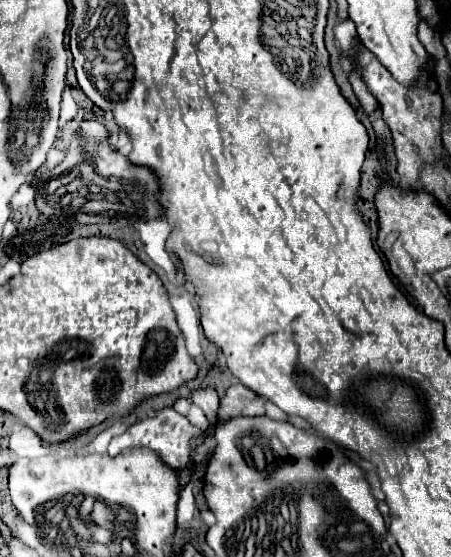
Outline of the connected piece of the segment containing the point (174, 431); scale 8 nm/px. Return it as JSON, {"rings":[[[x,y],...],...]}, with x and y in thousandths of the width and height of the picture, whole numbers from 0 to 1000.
{"rings":[[[361,732],[361,736],[353,736],[353,743],[344,750],[322,750],[313,758],[299,758],[268,783],[255,783],[242,794],[242,819],[264,819],[282,804],[317,801],[317,804],[330,804],[335,811],[344,811],[366,837],[379,837],[384,844],[392,844],[392,840],[415,837],[419,794],[424,794],[424,786],[432,786],[441,779],[450,779],[450,772],[424,765],[397,740],[388,740],[384,732]]]}

